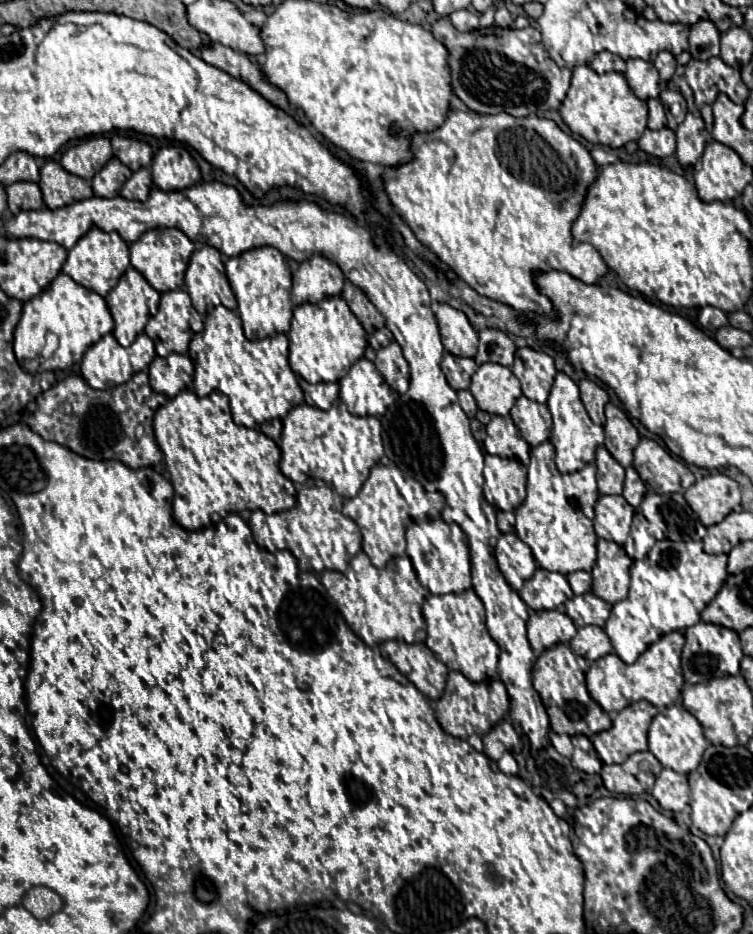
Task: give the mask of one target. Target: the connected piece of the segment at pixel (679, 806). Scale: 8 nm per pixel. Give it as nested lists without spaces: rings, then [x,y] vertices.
[[[664,768],[654,784],[652,796],[660,802],[664,810],[680,812],[690,802],[690,788],[688,788],[688,776],[674,772],[670,768]]]

